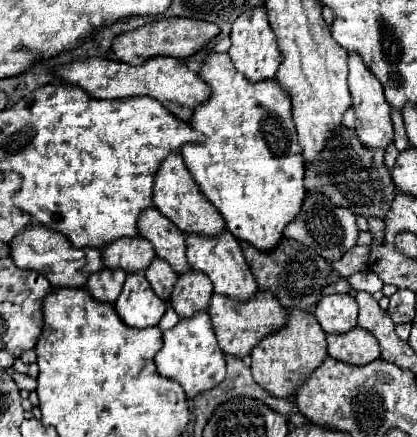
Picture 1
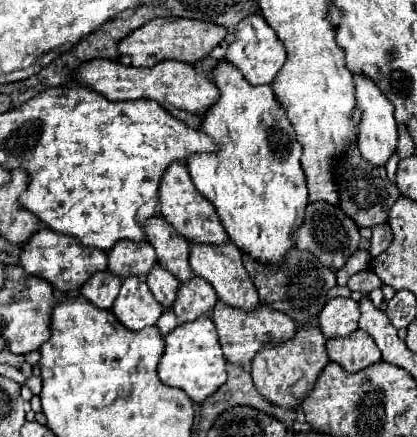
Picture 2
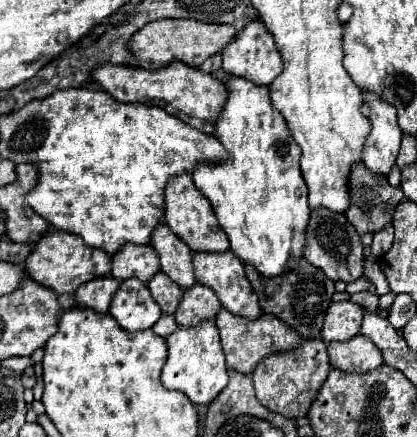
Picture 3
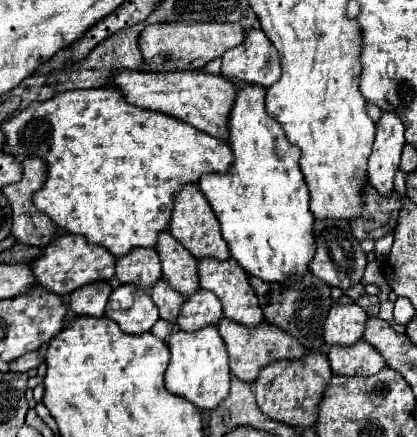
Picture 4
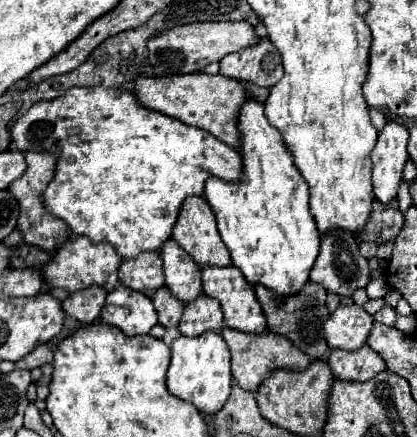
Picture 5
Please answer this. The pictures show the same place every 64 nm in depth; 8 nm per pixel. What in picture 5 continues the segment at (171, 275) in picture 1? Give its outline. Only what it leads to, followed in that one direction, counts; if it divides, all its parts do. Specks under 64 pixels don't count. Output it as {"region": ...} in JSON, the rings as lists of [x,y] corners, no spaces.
{"region":[[[162,286],[154,292],[152,302],[154,302],[154,308],[158,312],[158,322],[162,326],[166,326],[166,328],[178,326],[182,310],[184,310],[184,302],[180,302],[166,286]]]}

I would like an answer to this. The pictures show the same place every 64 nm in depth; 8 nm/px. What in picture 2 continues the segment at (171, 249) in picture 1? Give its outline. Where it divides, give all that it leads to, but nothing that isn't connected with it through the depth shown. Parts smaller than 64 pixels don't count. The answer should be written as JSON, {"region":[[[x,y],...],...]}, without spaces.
{"region":[[[152,216],[144,224],[146,240],[156,248],[158,262],[168,268],[180,282],[190,280],[194,274],[188,264],[188,240],[176,232],[172,224],[168,224],[162,216]]]}

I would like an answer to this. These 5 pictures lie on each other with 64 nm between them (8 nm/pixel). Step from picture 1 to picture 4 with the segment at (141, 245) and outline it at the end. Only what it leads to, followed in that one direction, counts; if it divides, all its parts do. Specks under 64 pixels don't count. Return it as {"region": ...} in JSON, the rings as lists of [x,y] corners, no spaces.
{"region":[[[134,248],[128,254],[116,258],[116,278],[122,284],[134,282],[140,288],[152,288],[160,276],[160,258],[154,248]]]}

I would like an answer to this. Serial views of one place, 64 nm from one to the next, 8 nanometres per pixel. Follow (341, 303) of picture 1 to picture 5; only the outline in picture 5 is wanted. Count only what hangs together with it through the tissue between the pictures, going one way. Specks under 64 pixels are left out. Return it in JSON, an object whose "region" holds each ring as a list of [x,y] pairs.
{"region":[[[338,306],[324,324],[324,338],[330,348],[340,350],[356,350],[360,348],[374,320],[362,306]]]}

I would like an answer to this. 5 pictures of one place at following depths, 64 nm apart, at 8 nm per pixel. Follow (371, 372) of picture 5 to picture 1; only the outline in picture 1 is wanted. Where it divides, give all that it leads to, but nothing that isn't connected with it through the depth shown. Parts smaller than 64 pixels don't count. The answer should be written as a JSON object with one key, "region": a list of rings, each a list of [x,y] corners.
{"region":[[[360,326],[348,330],[346,334],[328,334],[326,340],[328,354],[334,360],[348,364],[366,364],[380,358],[380,346],[376,344],[376,338]]]}

